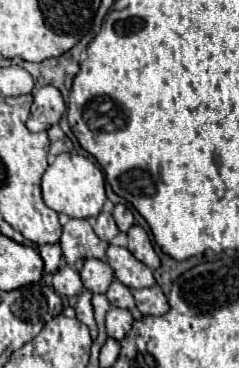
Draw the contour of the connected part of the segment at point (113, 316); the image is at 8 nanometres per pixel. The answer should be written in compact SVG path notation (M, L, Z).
M110 307L108 315L106 315L106 331L108 337L120 341L132 327L134 317L130 315L128 309L120 309L120 307Z

